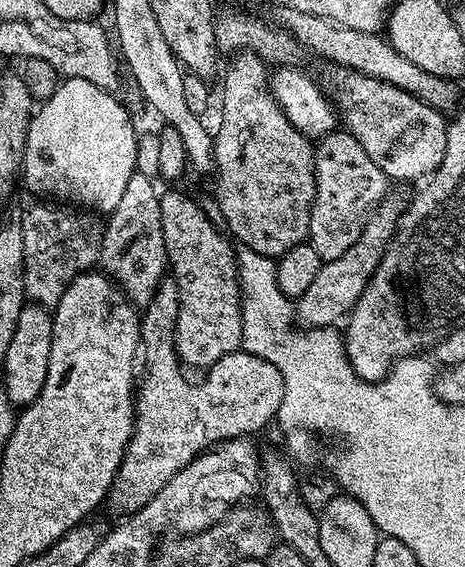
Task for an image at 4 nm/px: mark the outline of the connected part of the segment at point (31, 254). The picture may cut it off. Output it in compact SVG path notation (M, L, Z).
M45 206L49 207L31 208L25 216L20 216L19 222L23 229L25 298L52 309L57 306L59 297L63 297L65 286L75 276L98 266L105 225L96 214L85 209Z

